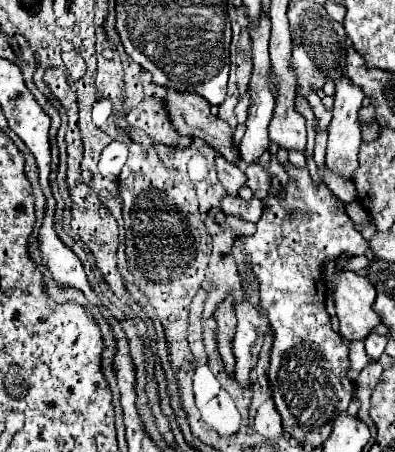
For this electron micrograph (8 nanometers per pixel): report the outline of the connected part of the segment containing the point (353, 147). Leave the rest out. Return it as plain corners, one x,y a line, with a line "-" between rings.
344,74
344,78
340,78
340,82
334,84
334,108
332,108
332,122
328,126
328,152
326,152
326,164
332,172
350,178
352,172
358,166
358,150
360,150
360,142
362,142
362,132
358,126
358,110
362,108
362,100
364,100
364,92
360,90
360,86
352,84
352,80

